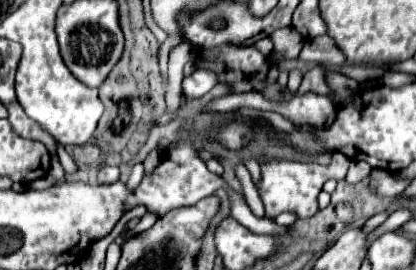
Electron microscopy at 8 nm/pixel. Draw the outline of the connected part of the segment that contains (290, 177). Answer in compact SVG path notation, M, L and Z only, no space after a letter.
M332 155L332 163L328 167L318 163L302 163L302 161L260 161L262 165L262 183L258 193L266 207L266 217L278 217L282 211L294 211L298 217L312 217L318 213L318 195L322 191L324 181L336 179L336 175L346 175L350 167L350 159L342 155Z

